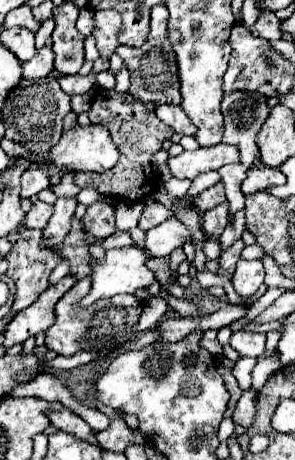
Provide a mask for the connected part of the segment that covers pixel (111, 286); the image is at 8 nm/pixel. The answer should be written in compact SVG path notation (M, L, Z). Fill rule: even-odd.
M120 247L120 249L108 249L104 259L90 259L90 267L92 267L92 287L88 291L88 295L80 301L84 307L92 305L98 299L106 299L106 297L114 297L120 293L136 293L138 289L148 289L156 277L154 273L146 267L146 253L138 247Z

